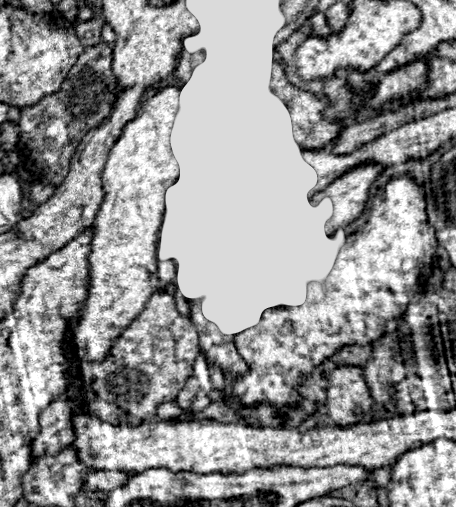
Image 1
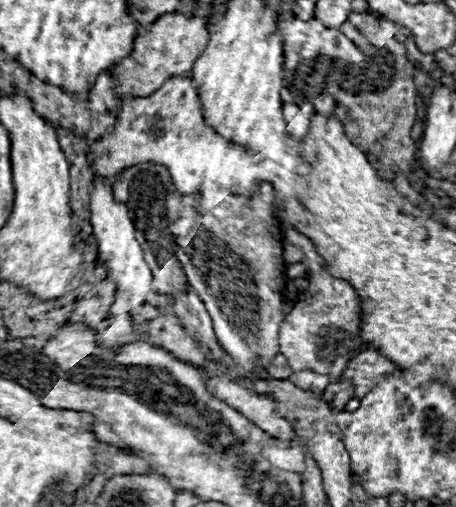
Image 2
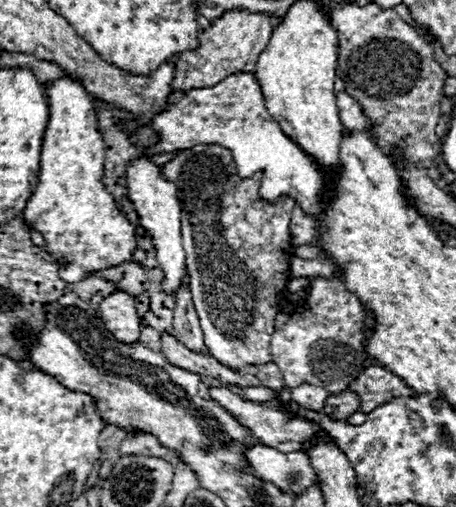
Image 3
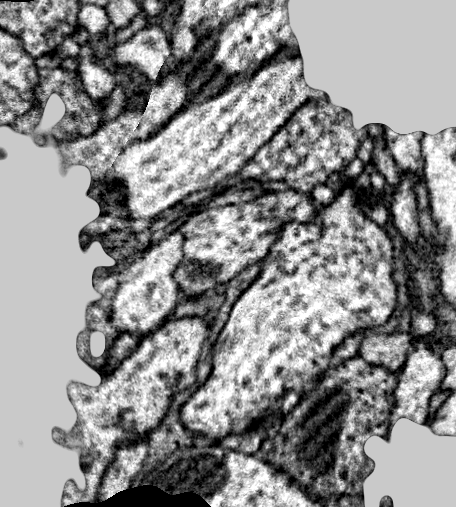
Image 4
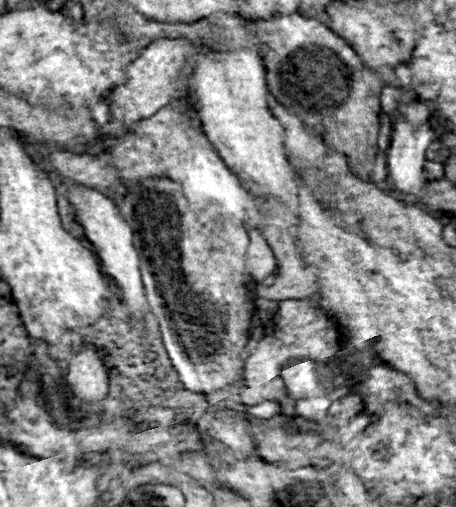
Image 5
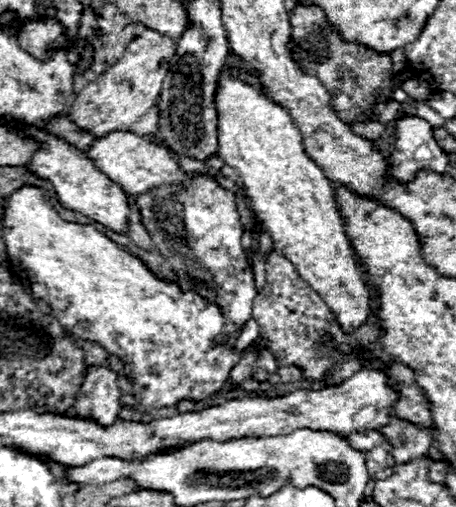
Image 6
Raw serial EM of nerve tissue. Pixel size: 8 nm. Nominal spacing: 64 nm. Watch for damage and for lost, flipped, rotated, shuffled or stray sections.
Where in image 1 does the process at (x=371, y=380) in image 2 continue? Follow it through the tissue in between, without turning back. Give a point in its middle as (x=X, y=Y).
(x=54, y=434)

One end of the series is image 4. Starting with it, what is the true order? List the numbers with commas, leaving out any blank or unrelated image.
4, 6, 1, 5, 3, 2

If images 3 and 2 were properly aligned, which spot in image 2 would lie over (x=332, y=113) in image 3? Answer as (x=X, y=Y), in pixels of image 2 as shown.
(x=279, y=120)

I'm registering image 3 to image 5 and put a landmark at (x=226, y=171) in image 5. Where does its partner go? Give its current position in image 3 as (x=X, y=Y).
(x=281, y=141)

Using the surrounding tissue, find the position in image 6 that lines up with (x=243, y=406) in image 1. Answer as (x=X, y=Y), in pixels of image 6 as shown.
(x=212, y=386)

